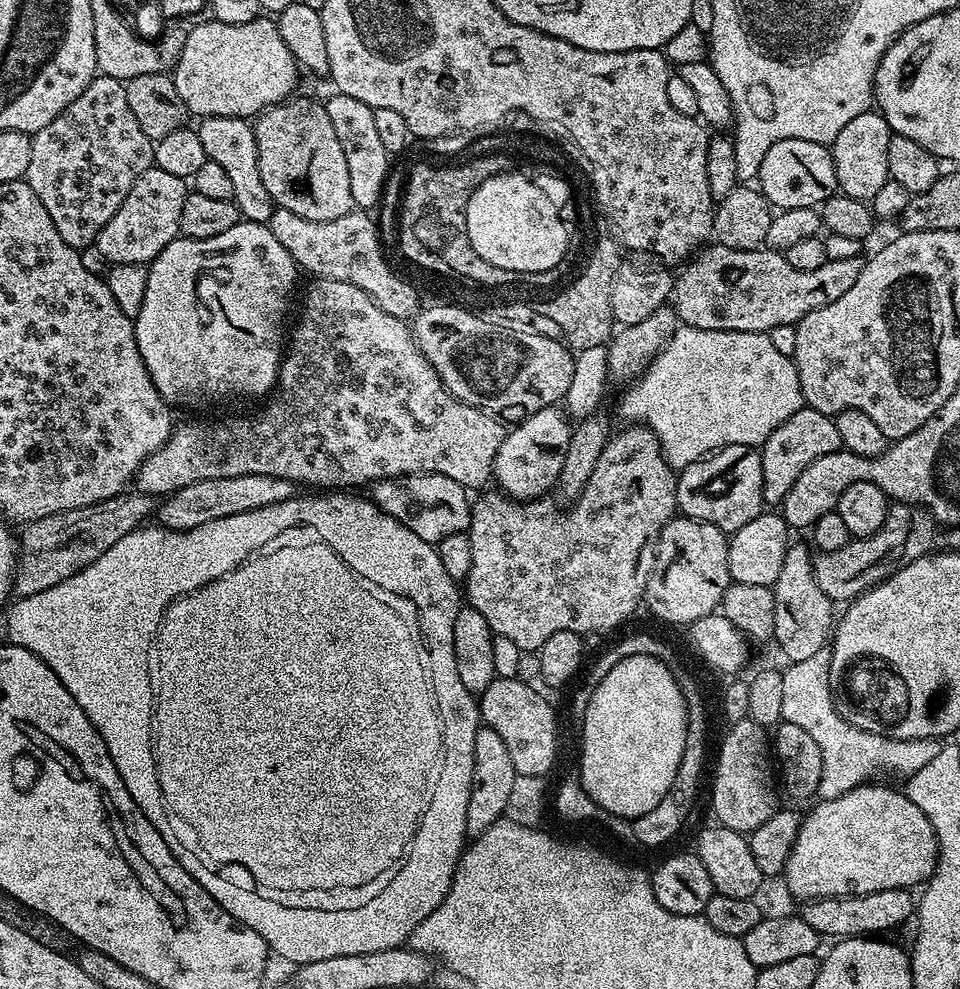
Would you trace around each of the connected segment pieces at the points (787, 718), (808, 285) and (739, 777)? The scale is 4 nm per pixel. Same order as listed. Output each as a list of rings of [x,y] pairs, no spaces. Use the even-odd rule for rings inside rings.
[[[820,651],[805,660],[789,663],[787,667],[783,669],[782,678],[782,720],[785,724],[802,726],[802,730],[814,738],[814,746],[818,746],[818,754],[822,756],[818,792],[823,799],[838,798],[850,789],[879,777],[876,776],[879,772],[917,772],[930,762],[930,758],[934,758],[934,754],[938,754],[942,746],[939,739],[899,740],[856,728],[840,715],[832,701],[828,681],[828,672],[832,669],[831,651]]]
[[[713,243],[711,247],[697,251],[694,258],[683,265],[684,273],[674,280],[674,309],[679,323],[690,328],[768,334],[774,327],[795,325],[810,310],[818,310],[842,298],[842,294],[846,294],[846,290],[850,290],[850,286],[858,282],[858,274],[862,274],[865,262],[865,257],[859,255],[854,258],[828,259],[825,264],[818,266],[818,270],[794,270],[794,266],[790,266],[790,262],[786,262],[786,258],[779,251],[747,252],[717,243]]]
[[[742,719],[737,720],[735,723],[731,725],[732,729],[729,730],[728,733],[724,736],[724,741],[720,744],[720,757],[716,760],[716,781],[712,784],[712,812],[717,816],[719,823],[723,825],[723,827],[729,828],[730,830],[734,830],[735,832],[742,833],[750,833],[758,826],[762,826],[762,822],[766,822],[766,818],[770,818],[776,811],[778,811],[778,804],[776,804],[776,788],[778,792],[778,780],[774,775],[774,760],[770,755],[770,736],[766,733],[765,725],[756,724],[754,721],[750,719]]]

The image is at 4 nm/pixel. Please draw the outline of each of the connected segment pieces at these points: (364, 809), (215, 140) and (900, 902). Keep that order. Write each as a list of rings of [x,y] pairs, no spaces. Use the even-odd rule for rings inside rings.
[[[300,494],[300,495],[297,495],[297,496],[296,496],[296,497],[295,497],[295,498],[293,498],[293,499],[290,499],[290,500],[283,500],[283,501],[282,501],[282,502],[278,502],[278,503],[277,503],[277,504],[275,504],[275,505],[274,505],[274,506],[262,506],[262,507],[261,507],[261,508],[255,508],[255,509],[254,509],[254,510],[246,510],[246,511],[245,511],[245,512],[243,512],[243,513],[242,513],[242,514],[230,514],[230,518],[214,518],[214,522],[206,522],[206,523],[205,523],[205,524],[203,524],[203,525],[202,525],[202,526],[194,526],[194,527],[193,527],[193,528],[191,528],[191,529],[190,529],[190,530],[186,530],[186,531],[185,531],[185,532],[179,532],[179,531],[178,531],[178,530],[172,530],[172,529],[170,529],[170,528],[162,528],[162,527],[159,527],[159,526],[153,526],[153,528],[148,528],[148,527],[149,527],[149,526],[141,526],[141,527],[138,527],[138,528],[136,528],[136,529],[134,529],[134,530],[133,530],[133,531],[132,531],[132,532],[131,532],[131,533],[130,533],[130,534],[126,534],[126,535],[125,535],[125,536],[123,536],[123,537],[122,537],[122,539],[121,539],[121,540],[119,540],[119,541],[118,541],[118,542],[114,542],[114,546],[110,546],[110,550],[106,550],[106,554],[102,554],[102,558],[98,558],[98,559],[97,559],[97,560],[95,560],[95,561],[94,561],[94,562],[90,562],[90,566],[86,566],[86,567],[85,567],[85,568],[84,568],[84,569],[82,569],[82,570],[81,570],[81,571],[80,571],[80,572],[79,572],[79,573],[78,573],[78,574],[74,574],[74,575],[73,575],[73,576],[71,576],[71,577],[70,577],[70,578],[66,578],[66,582],[58,582],[58,586],[50,586],[50,590],[42,590],[42,594],[30,594],[30,595],[29,595],[29,596],[21,596],[21,597],[19,597],[19,599],[17,599],[17,600],[16,600],[16,601],[15,601],[15,602],[16,602],[16,603],[17,603],[17,604],[16,604],[16,605],[14,605],[14,604],[15,604],[15,603],[13,603],[13,604],[12,604],[12,605],[11,605],[11,607],[9,607],[9,608],[8,608],[8,609],[7,609],[7,611],[8,611],[8,610],[9,610],[9,612],[8,612],[8,636],[7,636],[7,639],[8,639],[8,640],[9,640],[9,641],[11,641],[11,643],[13,643],[13,644],[17,644],[17,645],[18,645],[18,646],[22,646],[22,647],[23,647],[23,648],[25,648],[25,649],[26,649],[26,650],[30,650],[30,651],[31,651],[31,652],[32,652],[32,653],[34,653],[34,655],[36,655],[36,656],[37,656],[37,657],[38,657],[38,658],[42,658],[42,662],[46,662],[46,666],[50,666],[50,667],[51,667],[51,668],[52,668],[52,669],[53,669],[53,670],[54,670],[54,674],[58,674],[58,678],[59,678],[59,679],[60,679],[60,681],[61,681],[61,682],[62,682],[62,686],[66,686],[66,690],[70,690],[70,694],[71,694],[71,695],[72,695],[72,697],[73,697],[73,698],[74,698],[74,700],[75,700],[75,701],[76,701],[76,702],[78,702],[78,706],[82,706],[82,710],[83,710],[83,711],[84,711],[84,713],[85,713],[85,714],[86,714],[86,718],[90,718],[90,722],[91,722],[91,723],[92,723],[92,724],[93,724],[93,725],[94,725],[94,726],[95,726],[95,727],[96,727],[96,729],[97,729],[97,730],[98,730],[98,734],[99,734],[99,735],[100,735],[100,737],[101,737],[101,738],[102,738],[102,742],[106,742],[106,750],[107,750],[107,751],[108,751],[108,753],[109,753],[109,754],[110,754],[110,758],[111,758],[111,759],[112,759],[112,761],[113,761],[113,762],[114,762],[114,770],[118,770],[118,778],[122,778],[122,786],[126,786],[126,790],[130,790],[130,798],[134,798],[134,802],[135,802],[135,803],[136,803],[136,805],[137,805],[137,806],[138,806],[138,810],[142,810],[142,814],[146,814],[146,818],[147,818],[147,819],[148,819],[148,820],[149,820],[149,822],[151,822],[151,824],[153,824],[153,826],[154,826],[154,827],[155,827],[155,828],[157,828],[157,830],[158,830],[158,831],[160,831],[160,832],[163,832],[163,833],[167,833],[167,835],[168,835],[168,836],[169,836],[169,837],[170,837],[170,843],[171,843],[171,845],[172,845],[172,852],[173,852],[173,853],[174,853],[174,855],[175,855],[175,856],[176,856],[176,857],[178,857],[178,858],[179,858],[179,860],[181,860],[181,861],[182,861],[182,862],[186,862],[186,864],[187,864],[187,867],[188,867],[188,868],[189,868],[189,869],[191,869],[191,871],[192,871],[192,872],[193,872],[193,873],[196,873],[196,874],[199,874],[199,875],[200,875],[200,877],[199,877],[199,881],[200,881],[200,885],[202,885],[202,887],[204,887],[204,889],[205,889],[205,890],[206,890],[206,894],[210,894],[210,898],[214,898],[214,902],[218,902],[218,906],[222,906],[222,910],[226,910],[226,914],[230,914],[230,918],[234,918],[234,919],[235,919],[235,920],[236,920],[236,921],[237,921],[237,922],[238,922],[238,923],[240,923],[240,924],[245,924],[245,925],[246,925],[246,926],[250,926],[250,930],[254,930],[254,934],[258,934],[258,938],[262,938],[262,939],[263,939],[263,940],[264,940],[264,941],[265,941],[265,942],[266,942],[266,946],[267,946],[267,947],[268,947],[268,950],[269,950],[269,953],[271,953],[271,955],[272,955],[272,956],[273,956],[273,957],[276,957],[276,956],[281,956],[281,958],[282,958],[282,959],[284,959],[284,960],[289,960],[289,962],[290,962],[290,963],[292,963],[292,966],[301,966],[301,965],[303,965],[303,964],[308,964],[308,963],[312,963],[312,962],[319,962],[319,961],[321,961],[321,960],[322,960],[322,959],[324,959],[324,958],[336,958],[336,957],[338,957],[338,955],[350,955],[350,954],[374,954],[374,953],[375,953],[375,952],[381,952],[381,951],[382,951],[382,950],[390,950],[390,949],[391,949],[391,948],[398,948],[398,947],[401,947],[401,945],[403,945],[403,944],[404,944],[404,943],[405,943],[405,941],[407,941],[407,938],[408,938],[408,936],[409,936],[409,935],[410,935],[410,933],[412,933],[412,931],[413,931],[413,930],[414,930],[414,926],[418,926],[418,922],[422,922],[422,918],[426,918],[426,914],[434,914],[434,910],[438,910],[438,906],[439,906],[439,905],[440,905],[440,903],[441,903],[441,902],[442,902],[442,898],[446,898],[446,894],[447,894],[447,893],[448,893],[448,892],[449,892],[449,890],[450,890],[450,889],[451,889],[451,888],[452,888],[452,875],[453,875],[453,874],[454,874],[454,873],[455,873],[455,872],[456,872],[456,865],[457,865],[457,864],[459,864],[459,862],[460,862],[460,856],[461,856],[461,855],[462,855],[462,854],[463,854],[463,853],[464,853],[464,849],[465,849],[465,847],[466,847],[466,837],[467,837],[467,836],[468,836],[468,835],[469,835],[469,833],[468,833],[468,831],[467,831],[467,830],[466,830],[466,806],[470,806],[470,786],[471,786],[471,785],[472,785],[472,783],[473,783],[473,782],[474,782],[474,738],[475,738],[475,737],[476,737],[476,735],[477,735],[477,734],[478,734],[478,730],[479,730],[479,729],[480,729],[480,727],[482,727],[482,721],[481,721],[481,718],[480,718],[480,701],[479,701],[479,699],[478,699],[478,696],[477,696],[477,693],[474,693],[474,692],[471,692],[471,691],[470,691],[470,690],[466,690],[466,686],[465,686],[465,685],[464,685],[464,683],[463,683],[463,682],[462,682],[462,677],[461,677],[461,676],[459,676],[459,674],[458,674],[458,661],[456,661],[456,659],[455,659],[455,658],[454,658],[454,618],[458,618],[458,610],[459,610],[459,609],[460,609],[460,607],[462,607],[462,592],[461,592],[461,589],[460,589],[460,592],[459,592],[459,590],[458,590],[458,589],[456,589],[456,588],[459,588],[459,587],[458,587],[458,584],[457,584],[457,581],[455,581],[455,580],[452,580],[452,579],[451,579],[451,578],[450,578],[450,574],[446,574],[446,570],[445,570],[445,569],[444,569],[444,567],[442,567],[442,558],[438,558],[438,554],[437,554],[437,553],[436,553],[436,550],[435,550],[435,547],[433,547],[433,545],[431,545],[431,544],[428,544],[428,543],[427,543],[427,542],[425,542],[425,541],[424,541],[424,540],[423,540],[423,539],[422,539],[422,538],[418,538],[418,534],[414,534],[414,530],[410,530],[410,529],[409,529],[409,528],[407,528],[407,527],[406,527],[406,526],[402,526],[402,522],[398,522],[398,521],[397,521],[397,520],[395,520],[395,519],[394,519],[394,518],[390,518],[390,514],[386,514],[386,513],[385,513],[385,512],[384,512],[384,511],[382,511],[382,510],[381,510],[381,509],[380,509],[380,507],[379,507],[379,506],[377,506],[377,504],[373,504],[373,503],[372,503],[372,501],[371,501],[371,499],[368,499],[368,498],[365,498],[365,497],[364,497],[364,500],[363,500],[363,498],[362,498],[362,497],[360,497],[360,496],[348,496],[348,495],[352,495],[352,494],[316,494],[316,495],[320,495],[320,496],[303,496],[303,494]],[[371,908],[372,908],[372,916],[360,916],[360,915],[362,915],[362,914],[363,914],[363,912],[368,912],[368,911],[370,911],[370,910],[371,910]]]
[[[206,116],[199,121],[198,131],[207,159],[218,162],[230,177],[234,186],[232,200],[241,217],[253,224],[267,224],[274,205],[260,173],[255,127],[243,116]]]
[[[907,888],[878,890],[865,896],[829,896],[827,900],[813,900],[805,903],[802,909],[804,921],[822,938],[847,938],[849,936],[873,937],[875,934],[886,934],[890,928],[904,924],[914,916],[914,896]]]

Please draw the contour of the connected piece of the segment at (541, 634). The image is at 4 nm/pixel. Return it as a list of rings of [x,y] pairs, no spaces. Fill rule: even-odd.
[[[639,422],[624,427],[628,428],[624,428],[620,433],[616,432],[608,437],[605,448],[594,465],[593,473],[590,474],[589,481],[586,482],[585,488],[582,489],[580,495],[575,498],[572,504],[574,506],[568,513],[559,512],[554,505],[547,504],[547,499],[537,498],[521,502],[513,500],[511,496],[499,490],[493,490],[493,492],[484,490],[477,495],[481,495],[480,497],[475,497],[472,506],[472,521],[467,530],[470,538],[471,557],[470,574],[466,581],[466,587],[468,587],[468,592],[466,588],[466,600],[474,610],[478,610],[478,614],[482,614],[482,618],[486,618],[486,622],[493,634],[502,638],[510,638],[510,642],[514,642],[514,646],[518,646],[521,653],[539,653],[542,642],[546,642],[546,638],[558,634],[558,630],[570,630],[581,634],[608,632],[611,628],[618,627],[639,604],[641,607],[644,600],[644,591],[650,578],[650,570],[654,566],[660,532],[678,512],[676,506],[677,473],[669,464],[664,449],[660,447],[660,440],[652,433],[651,428]]]

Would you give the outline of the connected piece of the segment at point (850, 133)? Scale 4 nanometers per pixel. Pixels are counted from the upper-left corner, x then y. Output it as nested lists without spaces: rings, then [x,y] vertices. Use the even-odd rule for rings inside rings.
[[[869,110],[858,114],[842,126],[838,138],[830,146],[834,170],[836,171],[836,187],[841,193],[850,198],[872,201],[874,194],[882,190],[888,181],[886,166],[886,146],[890,146],[890,138],[894,135],[889,128],[886,118],[879,111]]]

